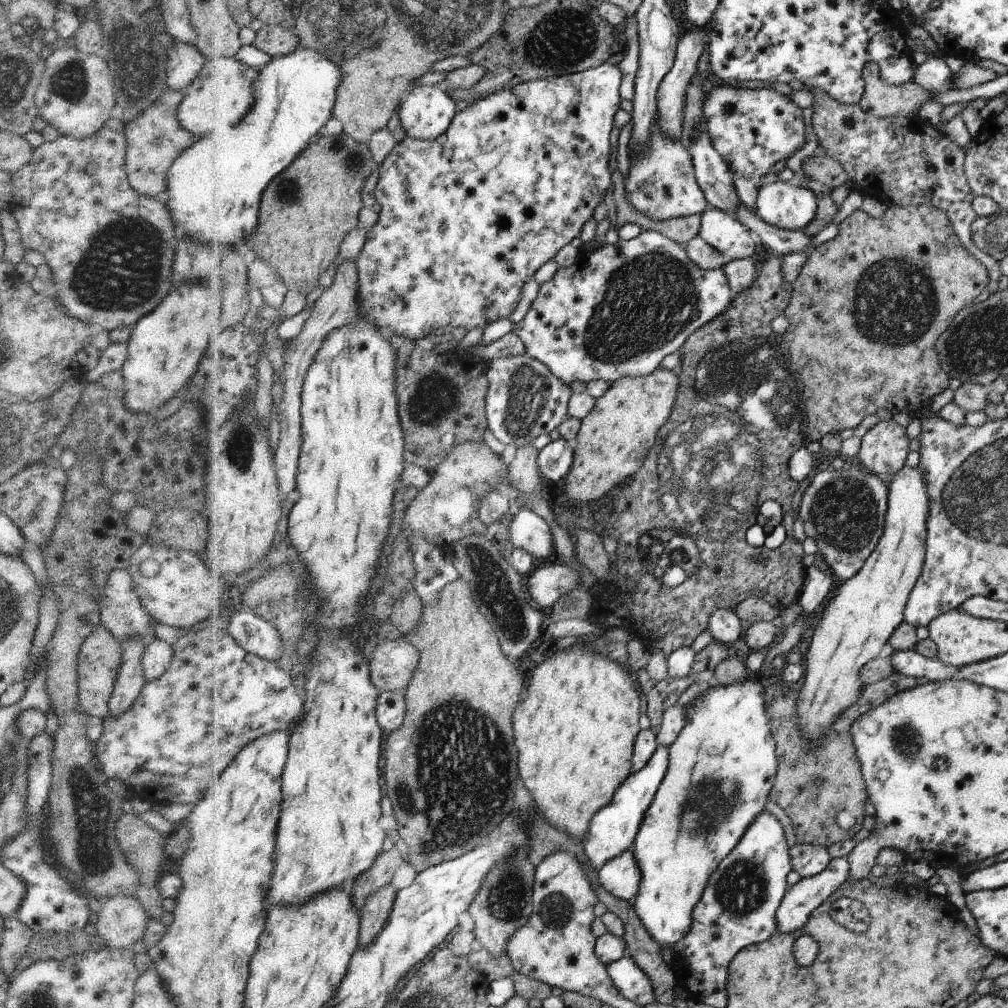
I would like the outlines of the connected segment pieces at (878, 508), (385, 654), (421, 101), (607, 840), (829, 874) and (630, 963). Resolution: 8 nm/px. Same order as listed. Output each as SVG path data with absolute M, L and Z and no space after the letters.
M856 466L815 471L808 482L795 516L804 524L806 536L816 542L834 577L851 579L864 568L884 536L889 489L874 473Z
M400 635L400 638L398 639L388 639L387 641L382 642L382 644L379 644L372 657L371 671L374 684L379 686L382 692L386 692L402 690L402 688L407 689L410 686L416 669L421 661L421 652L412 641L408 640L407 636Z
M443 84L422 85L403 101L399 118L408 136L434 140L448 132L458 113L456 100L446 94Z
M657 745L656 752L648 760L648 764L638 772L632 774L622 782L620 788L614 793L613 800L604 809L600 809L592 820L589 836L582 840L583 849L598 871L606 861L612 860L625 850L632 849L634 841L646 817L646 812L665 778L669 768L669 747Z
M847 856L838 857L825 871L796 883L777 910L778 930L789 933L803 927L811 912L849 880L849 868Z
M628 956L609 964L608 971L614 986L632 1002L645 1007L656 1002L648 975Z

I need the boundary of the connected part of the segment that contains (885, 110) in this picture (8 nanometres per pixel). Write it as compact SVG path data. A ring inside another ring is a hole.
M867 64L862 69L862 76L865 79L865 91L859 105L862 111L875 118L892 116L910 118L919 113L924 101L933 100L916 82L890 86L880 78L876 64Z

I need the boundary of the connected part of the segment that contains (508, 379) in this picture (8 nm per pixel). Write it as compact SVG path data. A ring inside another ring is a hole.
M521 354L489 360L488 378L490 381L489 394L486 401L486 414L489 427L502 444L513 444L516 448L529 445L541 434L550 434L564 420L569 411L568 398L570 386L553 373L545 363L532 358L529 354Z

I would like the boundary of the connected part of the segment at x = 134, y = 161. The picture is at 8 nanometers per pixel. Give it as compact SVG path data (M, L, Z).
M164 87L162 94L148 107L141 115L138 115L133 121L124 124L125 141L127 144L125 154L125 171L130 186L140 194L152 197L167 188L167 174L174 161L194 144L193 136L186 129L180 126L177 119L177 108L180 101L185 97L184 89L179 91L172 90L170 87Z

